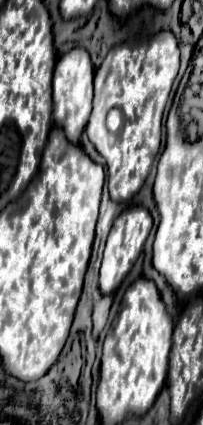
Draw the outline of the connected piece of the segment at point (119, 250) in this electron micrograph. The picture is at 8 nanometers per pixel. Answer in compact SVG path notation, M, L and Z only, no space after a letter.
M140 205L126 209L114 221L114 227L112 227L112 231L108 235L108 241L106 241L106 249L104 249L104 257L102 257L102 267L100 267L100 279L98 279L98 287L100 287L102 295L112 295L120 287L124 277L134 267L138 255L142 253L142 247L144 247L144 241L146 241L150 229L152 229L152 215L148 213L148 209L144 209Z

